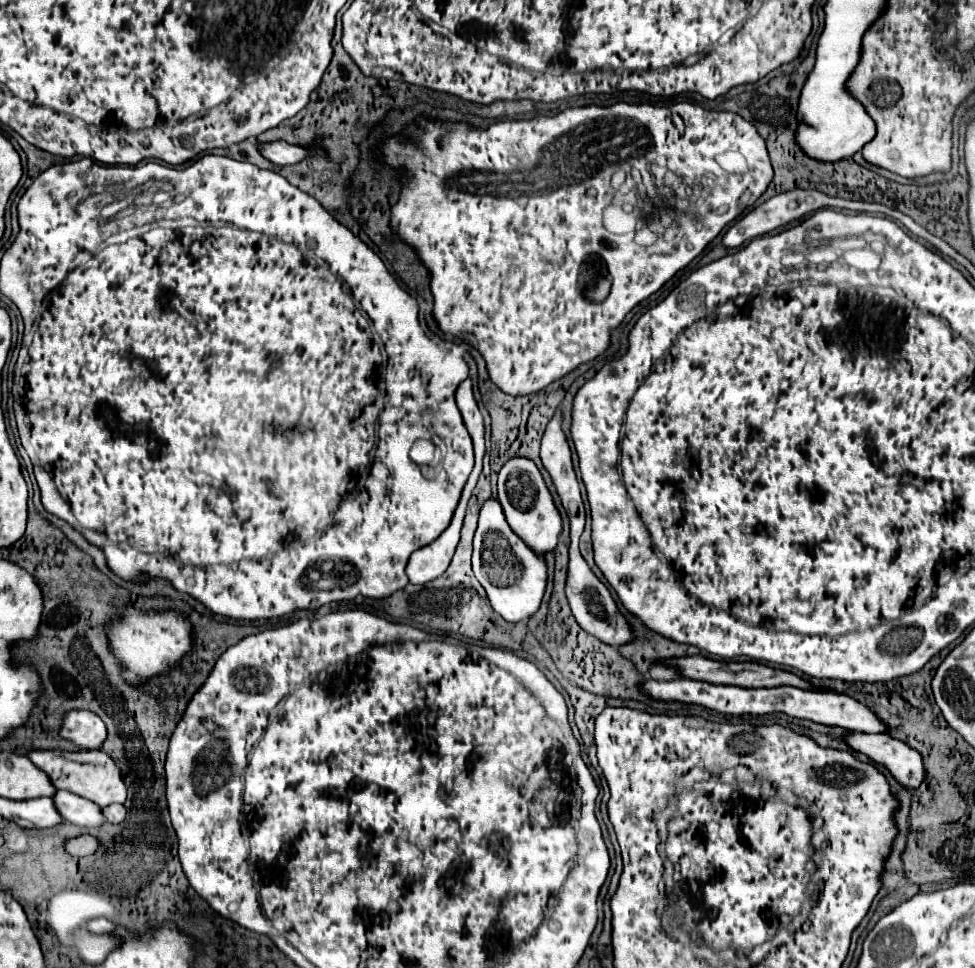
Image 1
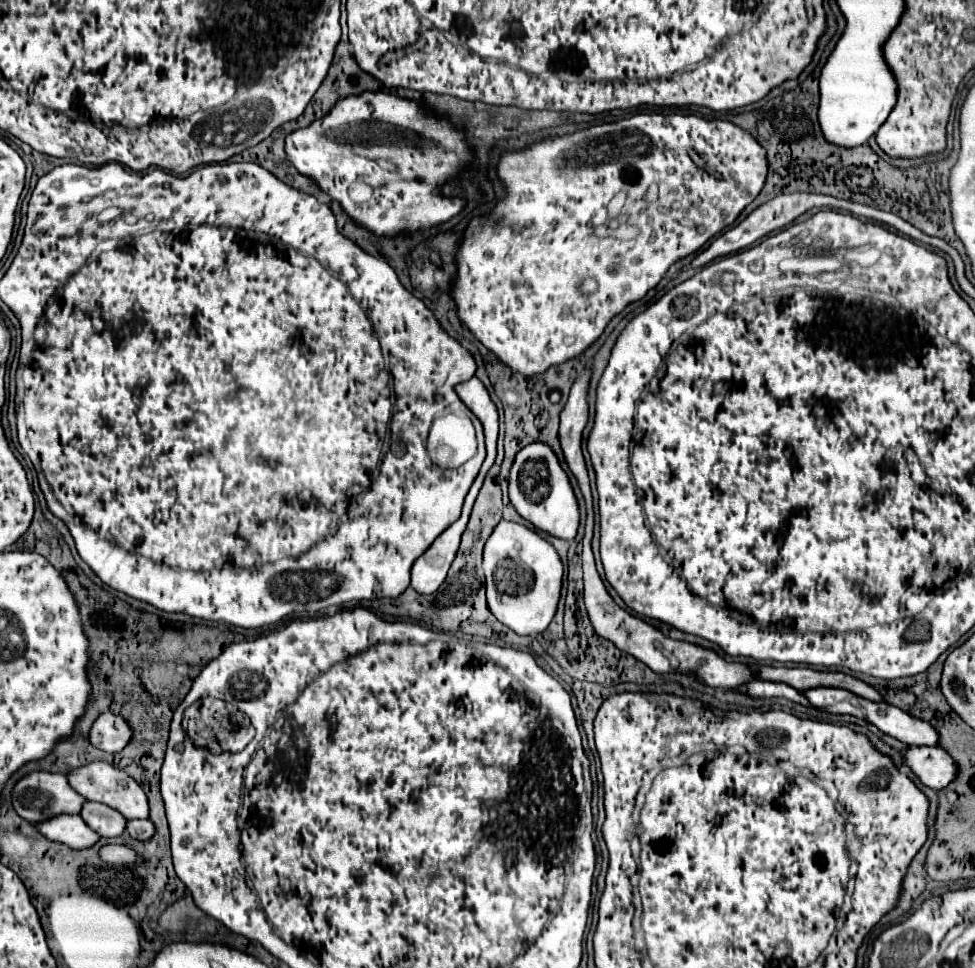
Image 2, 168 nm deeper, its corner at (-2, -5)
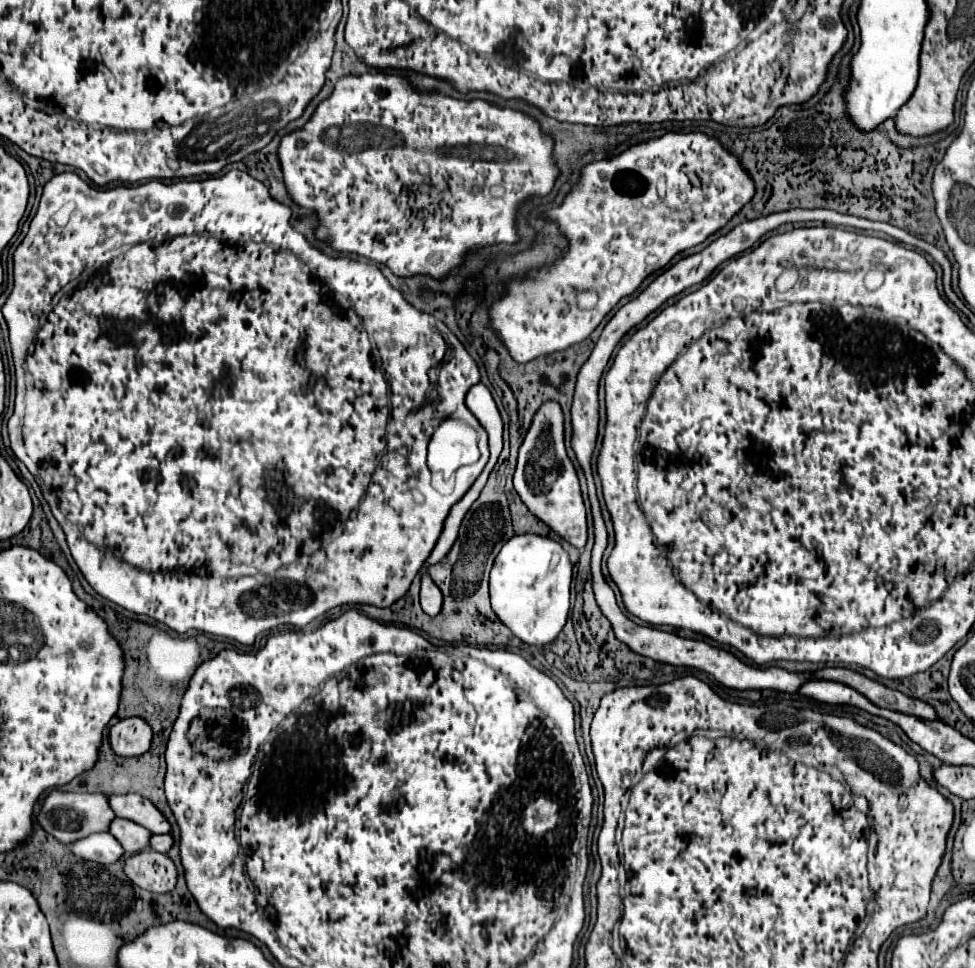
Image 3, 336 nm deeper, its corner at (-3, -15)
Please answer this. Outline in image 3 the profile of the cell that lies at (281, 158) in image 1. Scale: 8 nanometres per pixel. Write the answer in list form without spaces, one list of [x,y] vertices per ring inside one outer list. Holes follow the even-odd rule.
[[[366,73],[362,77],[338,79],[334,93],[318,105],[310,123],[306,123],[300,131],[294,131],[294,133],[282,137],[278,157],[282,163],[284,183],[292,195],[292,199],[300,207],[318,211],[320,229],[318,229],[316,237],[328,239],[338,253],[356,253],[356,255],[374,259],[378,263],[384,263],[398,277],[430,273],[432,277],[440,279],[454,265],[460,265],[466,249],[486,247],[492,243],[514,243],[516,241],[514,219],[516,219],[518,205],[534,193],[548,195],[556,181],[556,175],[558,175],[558,169],[554,167],[554,161],[552,161],[552,137],[544,135],[540,131],[540,125],[534,119],[522,115],[520,111],[492,107],[490,103],[480,101],[480,99],[472,101],[472,103],[460,103],[460,101],[444,97],[440,93],[414,91],[406,79],[382,75],[382,73]]]

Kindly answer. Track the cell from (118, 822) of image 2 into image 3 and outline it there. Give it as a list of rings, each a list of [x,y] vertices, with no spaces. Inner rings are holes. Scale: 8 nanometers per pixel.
[[[120,817],[112,819],[110,833],[118,839],[118,843],[122,845],[126,855],[142,851],[148,845],[148,839],[150,839],[150,831],[146,831],[144,827],[140,827],[134,821],[126,821],[126,819],[120,819]]]

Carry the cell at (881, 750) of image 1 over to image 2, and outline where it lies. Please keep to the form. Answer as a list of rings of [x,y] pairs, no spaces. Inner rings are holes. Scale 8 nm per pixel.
[[[909,747],[905,763],[921,779],[923,785],[945,789],[957,777],[957,763],[943,747]]]

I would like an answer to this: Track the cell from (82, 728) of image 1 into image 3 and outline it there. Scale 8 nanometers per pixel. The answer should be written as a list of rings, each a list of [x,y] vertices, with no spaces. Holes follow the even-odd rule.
[[[140,717],[122,719],[110,727],[108,741],[118,757],[136,757],[150,749],[152,729]]]

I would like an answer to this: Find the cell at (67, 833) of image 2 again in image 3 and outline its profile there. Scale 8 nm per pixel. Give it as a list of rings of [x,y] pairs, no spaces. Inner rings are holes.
[[[94,833],[84,839],[78,839],[70,845],[70,851],[80,859],[94,861],[100,865],[110,865],[124,855],[120,843],[110,833]]]

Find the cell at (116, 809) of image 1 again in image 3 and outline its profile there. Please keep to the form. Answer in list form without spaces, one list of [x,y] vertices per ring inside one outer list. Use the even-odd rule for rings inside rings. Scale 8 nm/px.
[[[152,835],[150,837],[150,849],[158,853],[166,853],[172,847],[172,837],[170,835]]]

